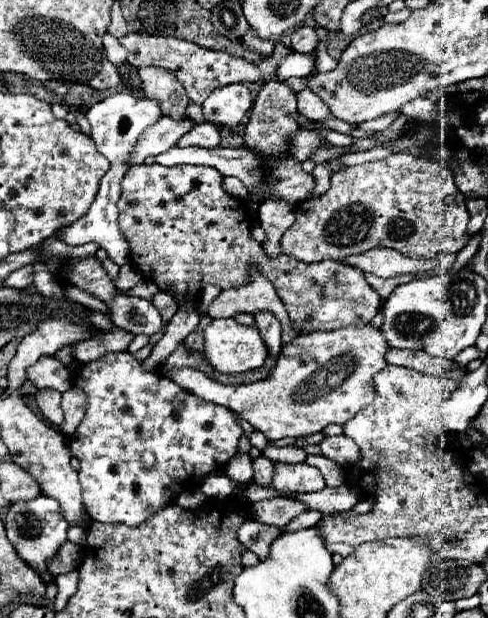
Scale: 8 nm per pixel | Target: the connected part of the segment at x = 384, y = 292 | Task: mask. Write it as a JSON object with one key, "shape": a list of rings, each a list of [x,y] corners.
{"shape":[[[366,274],[368,284],[382,296],[382,300],[386,300],[396,286],[400,286],[404,282],[412,282],[414,278],[416,278],[414,274],[398,274],[398,276],[392,276],[392,278],[380,278],[380,276],[374,276],[374,274]]]}

